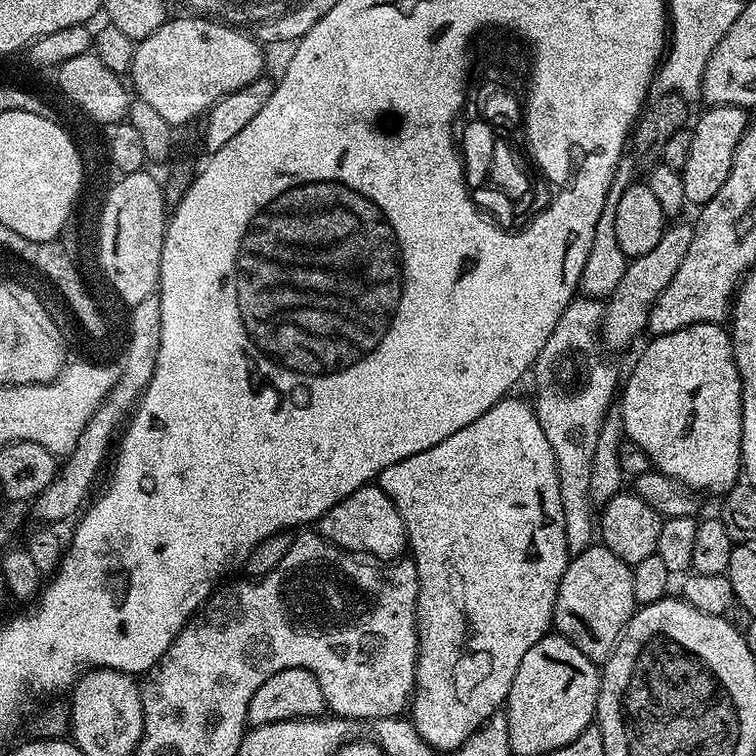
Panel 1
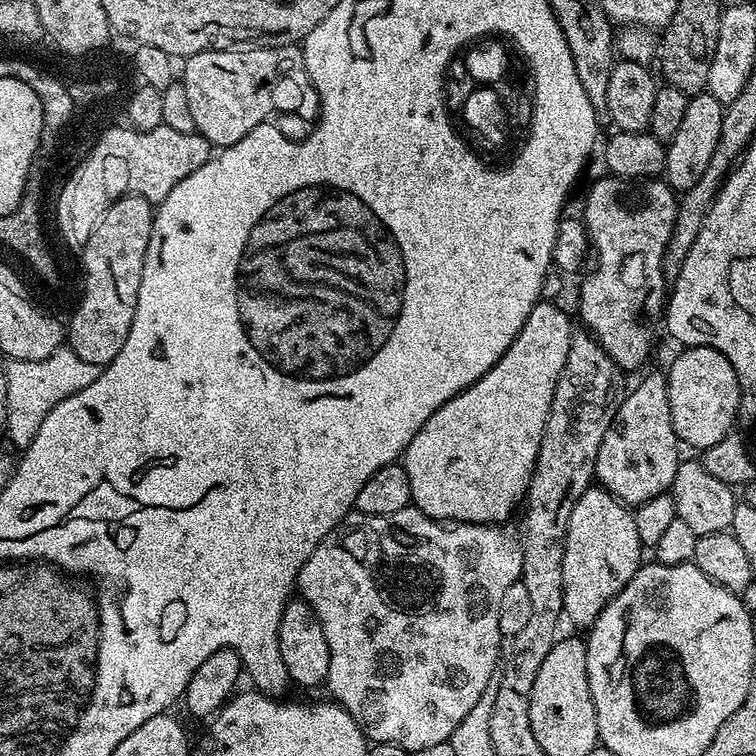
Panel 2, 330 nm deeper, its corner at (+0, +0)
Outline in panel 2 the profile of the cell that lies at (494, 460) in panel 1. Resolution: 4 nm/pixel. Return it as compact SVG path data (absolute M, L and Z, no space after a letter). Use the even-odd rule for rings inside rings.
M556 302L536 304L506 354L502 354L502 358L498 358L478 382L438 406L438 410L426 418L422 430L414 434L410 446L404 449L402 463L406 478L410 478L412 504L431 520L503 525L508 522L504 520L511 518L516 503L527 497L550 402L562 366L566 366L566 354L574 335L574 327L560 306Z

